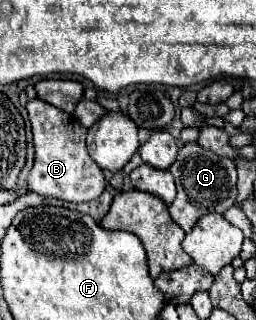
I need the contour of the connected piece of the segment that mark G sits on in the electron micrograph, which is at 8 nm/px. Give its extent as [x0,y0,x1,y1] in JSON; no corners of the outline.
[169,142,237,232]

